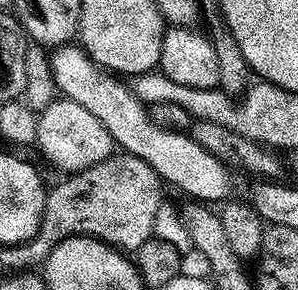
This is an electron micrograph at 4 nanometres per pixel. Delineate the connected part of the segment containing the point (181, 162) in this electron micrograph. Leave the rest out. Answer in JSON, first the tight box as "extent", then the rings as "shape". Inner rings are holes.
{"extent":[49,43,235,202],"shape":[[[77,43],[57,45],[49,53],[49,60],[57,91],[72,102],[80,102],[95,118],[100,118],[104,130],[112,134],[115,145],[123,153],[146,160],[156,170],[158,177],[170,184],[194,202],[226,202],[231,199],[235,173],[222,164],[215,156],[208,154],[204,146],[194,140],[193,135],[182,130],[161,128],[152,118],[152,112],[131,91],[121,84],[115,73],[101,68]]]}

